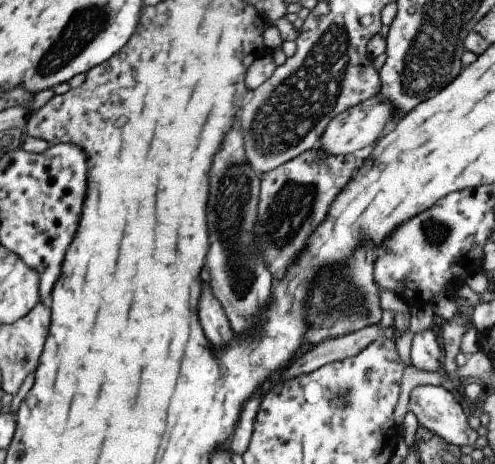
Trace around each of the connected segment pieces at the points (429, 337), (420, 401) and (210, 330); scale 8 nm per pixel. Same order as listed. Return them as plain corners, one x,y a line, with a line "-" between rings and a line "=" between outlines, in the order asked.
433,326
417,332
411,344
411,364
419,370
438,372
442,348
438,342
439,333
=
419,385
410,392
409,410
414,412
420,426
438,434
442,440
456,447
474,445
479,437
478,433
467,425
467,416
460,402
450,391
442,386
=
202,282
202,296
198,302
198,316
206,336
214,346
222,346
232,340
232,328
226,318
226,312
204,282

